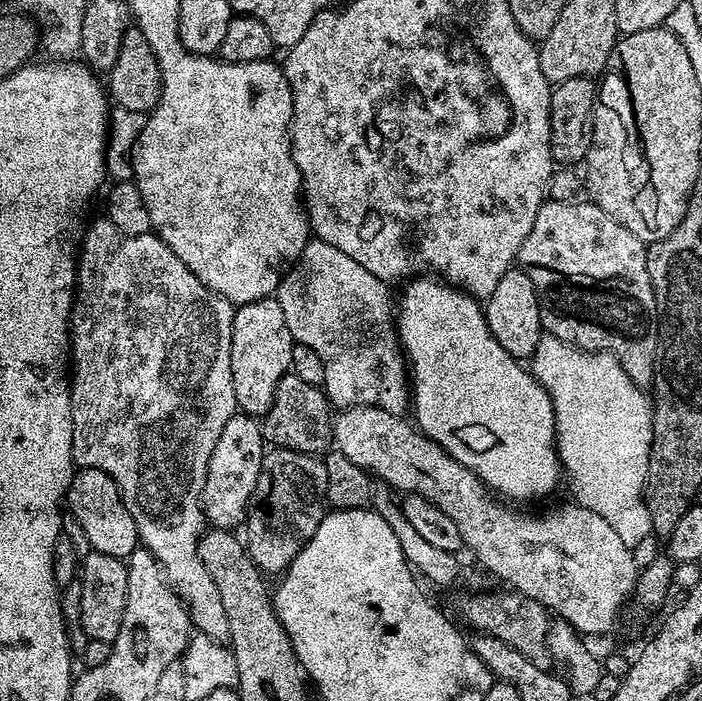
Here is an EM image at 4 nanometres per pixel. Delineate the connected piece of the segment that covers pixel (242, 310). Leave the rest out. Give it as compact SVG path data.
M274 298L242 304L233 311L230 370L239 411L257 418L268 413L278 382L289 375L293 343L290 326L286 326L286 314L282 314L282 306Z

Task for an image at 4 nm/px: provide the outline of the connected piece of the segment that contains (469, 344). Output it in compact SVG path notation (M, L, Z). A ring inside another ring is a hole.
M432 278L421 279L412 286L413 288L405 294L404 301L401 304L399 301L398 304L398 335L406 353L407 363L410 365L410 408L413 413L416 411L415 427L440 446L446 454L450 454L450 458L454 458L466 470L475 474L497 497L508 502L516 502L512 500L540 500L543 496L550 495L555 490L556 483L562 480L560 457L556 455L556 419L550 394L521 361L506 354L506 350L498 346L498 338L490 334L481 301L476 297L460 291L459 288L447 282L437 282Z

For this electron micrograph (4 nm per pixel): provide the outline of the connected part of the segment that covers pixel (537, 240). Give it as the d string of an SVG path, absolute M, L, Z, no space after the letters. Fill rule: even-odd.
M545 199L544 204L538 210L538 218L534 218L534 226L530 226L530 234L526 234L526 242L516 255L516 264L531 278L536 287L536 293L540 295L540 326L547 335L558 338L567 344L573 344L575 348L583 352L608 352L619 362L622 370L630 374L630 378L640 388L647 389L652 382L654 374L654 362L656 361L656 333L658 331L658 313L656 311L656 295L650 282L648 273L648 249L644 241L639 240L626 226L622 226L610 214L603 212L598 205L591 202L576 204L566 200Z

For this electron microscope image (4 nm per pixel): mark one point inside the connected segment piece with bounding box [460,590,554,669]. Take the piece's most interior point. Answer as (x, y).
(521, 622)

